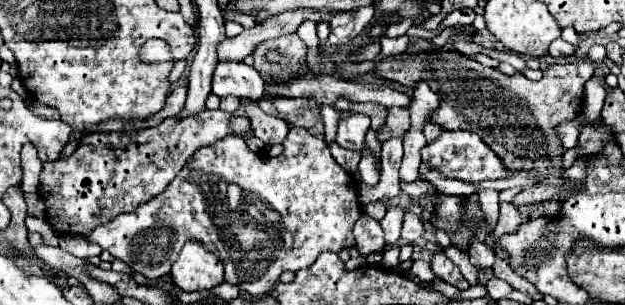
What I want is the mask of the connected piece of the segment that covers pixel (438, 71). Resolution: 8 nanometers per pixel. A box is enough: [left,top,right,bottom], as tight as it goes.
[376,48,594,184]

